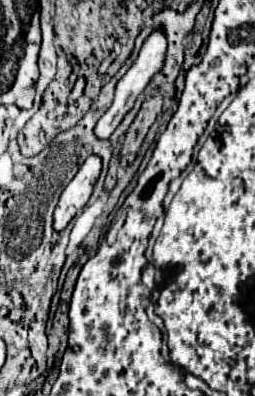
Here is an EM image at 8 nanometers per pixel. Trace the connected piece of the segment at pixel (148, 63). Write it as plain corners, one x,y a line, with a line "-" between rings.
155,28
155,30
147,36
147,40
143,42
143,48
141,48
137,60
133,62
133,66
131,66
131,68
127,70
127,74
117,82
115,100
113,100
113,104
107,108
107,112
99,118
99,122
97,122
97,126
95,126
95,134
97,134
99,138
109,138
111,132
113,132
113,130
119,126
119,122
123,120
123,116
133,108
137,96
145,90
145,86
149,84
149,80
163,68
165,52
167,52
167,36
165,36
165,30
163,30
163,28

